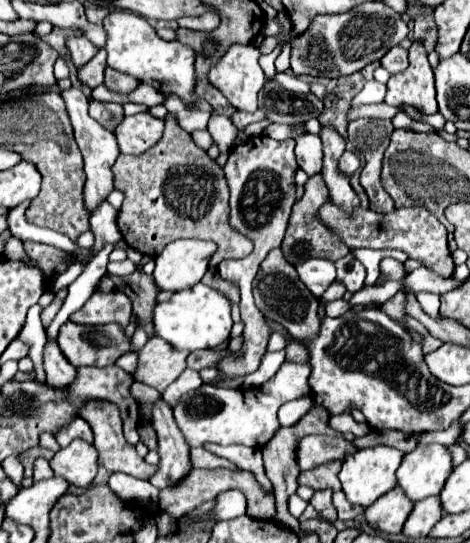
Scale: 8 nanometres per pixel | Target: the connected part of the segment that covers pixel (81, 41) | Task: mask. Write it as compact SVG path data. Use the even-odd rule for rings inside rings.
M76 34L76 36L68 36L66 38L66 48L72 56L74 66L82 66L86 64L98 50L92 46L92 42L88 42L88 38L84 34Z

